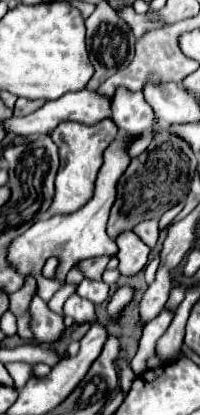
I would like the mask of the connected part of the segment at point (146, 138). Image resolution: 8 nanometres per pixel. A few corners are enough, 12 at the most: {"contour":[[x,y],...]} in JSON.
{"contour":[[154,132],[140,136],[128,146],[128,156],[136,158],[146,152]]}

